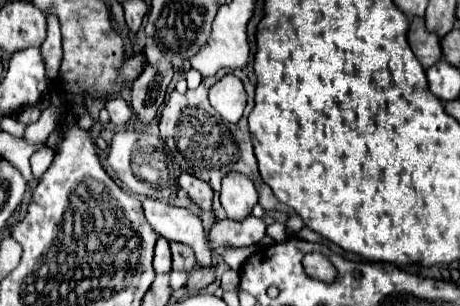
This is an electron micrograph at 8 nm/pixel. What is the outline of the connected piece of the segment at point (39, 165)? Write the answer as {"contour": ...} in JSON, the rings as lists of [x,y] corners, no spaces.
{"contour":[[[48,145],[32,153],[32,157],[30,157],[30,165],[32,165],[32,173],[34,173],[34,177],[36,177],[38,181],[40,181],[42,173],[46,171],[46,167],[50,167],[52,157],[54,157],[54,151],[52,151]]]}

